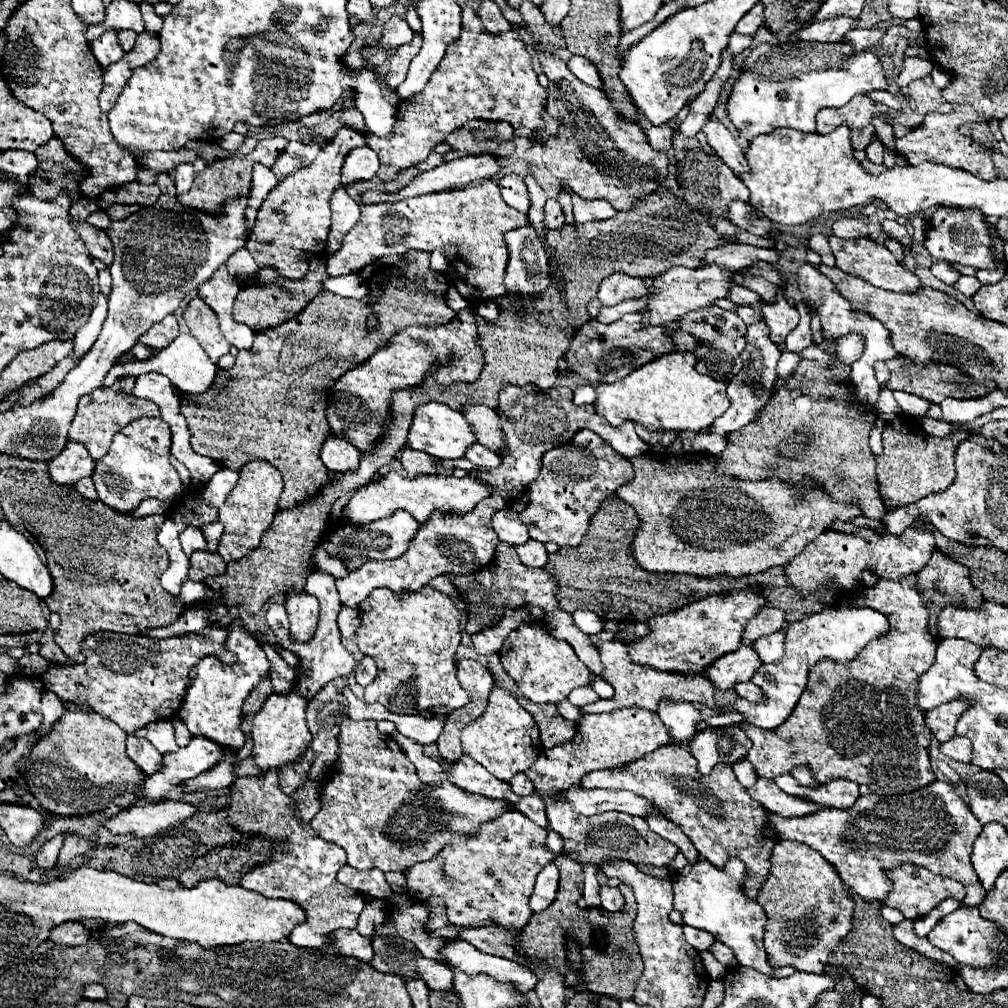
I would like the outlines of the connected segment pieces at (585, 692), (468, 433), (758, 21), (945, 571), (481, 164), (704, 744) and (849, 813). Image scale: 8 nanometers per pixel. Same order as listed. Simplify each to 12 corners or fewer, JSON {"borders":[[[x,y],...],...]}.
{"borders":[[[591,686],[569,692],[567,698],[573,706],[583,708],[597,702]],[[417,408],[407,444],[437,460],[463,458],[477,442],[461,412]],[[759,2],[739,20],[735,32],[755,34],[763,24]],[[943,552],[917,574],[929,610],[929,634],[939,642],[943,608],[979,608],[969,570]],[[497,154],[451,160],[423,172],[397,194],[367,192],[363,202],[397,202],[489,180],[501,172]],[[737,724],[689,742],[697,770],[743,760],[751,740]],[[947,782],[781,820],[863,900],[915,864],[985,888],[971,866],[983,824]]]}

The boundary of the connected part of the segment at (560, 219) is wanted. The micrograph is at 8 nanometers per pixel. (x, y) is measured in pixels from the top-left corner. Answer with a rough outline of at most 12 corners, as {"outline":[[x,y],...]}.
{"outline":[[557,200],[545,204],[545,224],[555,230],[565,224]]}

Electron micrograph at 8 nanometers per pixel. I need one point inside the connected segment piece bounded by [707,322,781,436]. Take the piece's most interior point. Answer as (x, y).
(752, 388)

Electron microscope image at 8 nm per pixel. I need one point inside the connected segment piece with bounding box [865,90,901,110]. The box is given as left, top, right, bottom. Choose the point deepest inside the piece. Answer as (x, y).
(891, 101)

